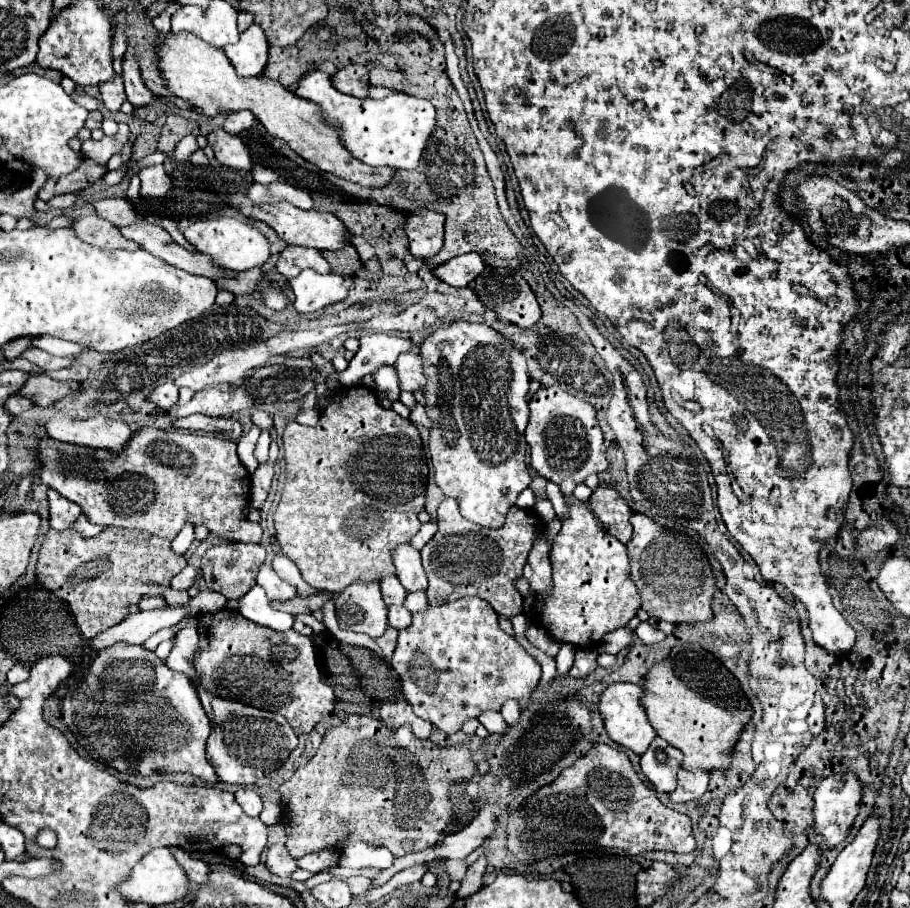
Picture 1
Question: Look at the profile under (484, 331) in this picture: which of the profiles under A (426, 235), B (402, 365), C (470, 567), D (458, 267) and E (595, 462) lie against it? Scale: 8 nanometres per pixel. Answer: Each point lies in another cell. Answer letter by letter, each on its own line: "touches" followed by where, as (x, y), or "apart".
A: apart
B: touches (422, 369)
C: touches (473, 521)
D: apart
E: touches (526, 424)

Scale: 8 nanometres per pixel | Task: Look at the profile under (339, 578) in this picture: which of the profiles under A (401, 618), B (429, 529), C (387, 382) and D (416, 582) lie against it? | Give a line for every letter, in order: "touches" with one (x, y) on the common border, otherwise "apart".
A: touches (395, 605)
B: touches (415, 533)
C: touches (375, 392)
D: touches (395, 567)

